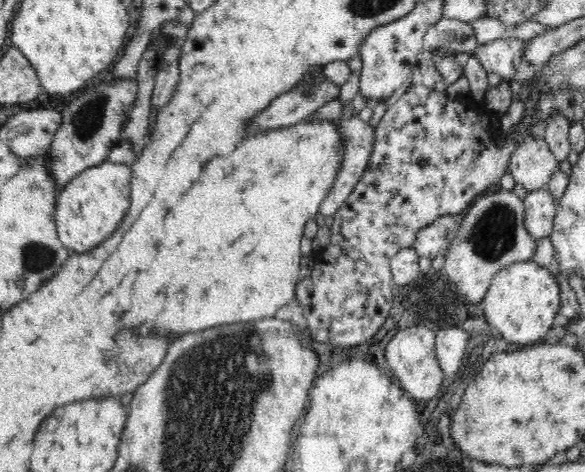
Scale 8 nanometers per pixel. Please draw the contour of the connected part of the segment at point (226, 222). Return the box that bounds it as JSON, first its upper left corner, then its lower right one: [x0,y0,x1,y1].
[123,119,343,334]

